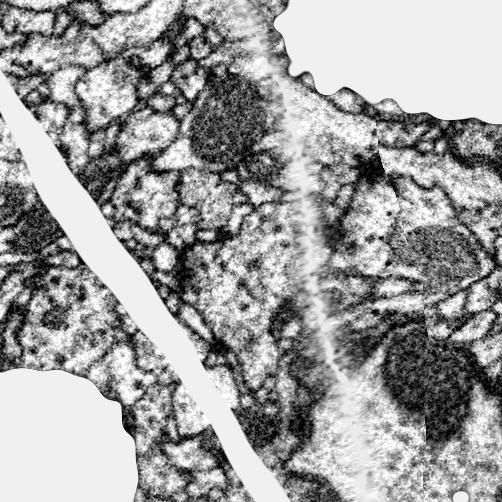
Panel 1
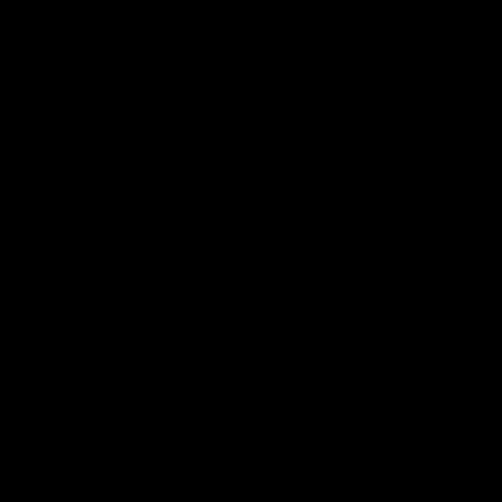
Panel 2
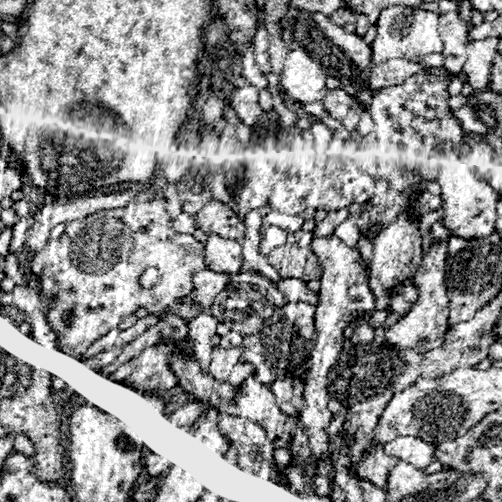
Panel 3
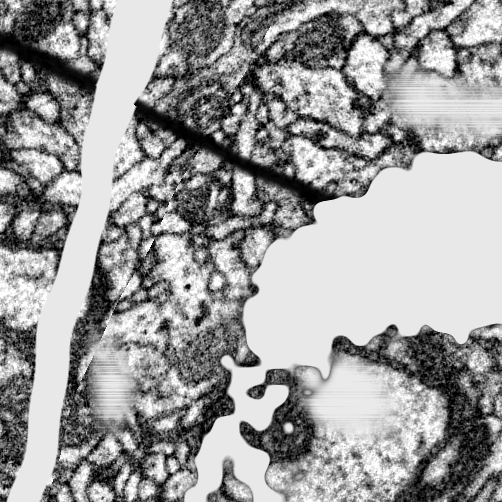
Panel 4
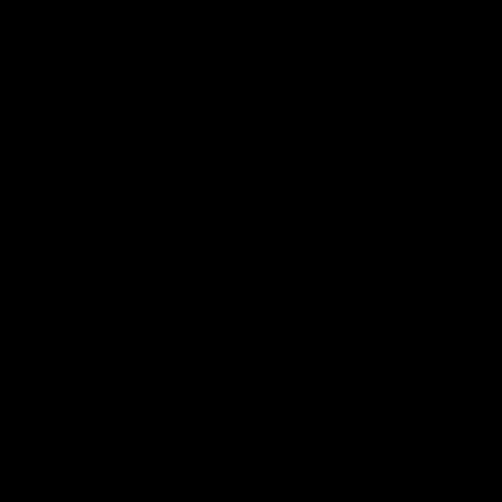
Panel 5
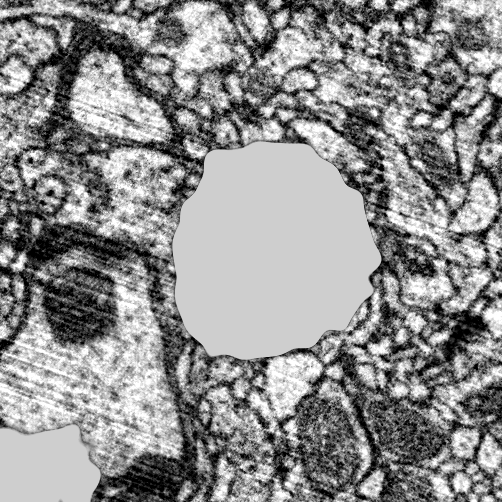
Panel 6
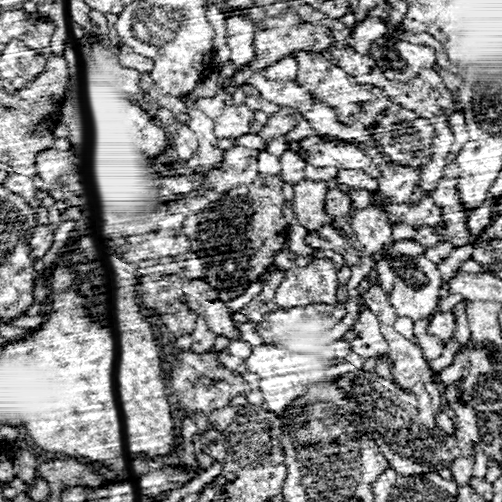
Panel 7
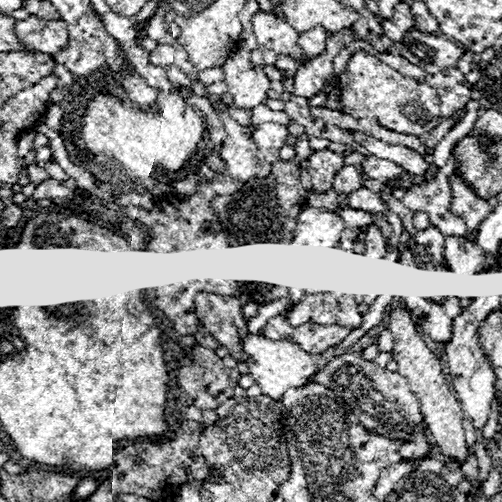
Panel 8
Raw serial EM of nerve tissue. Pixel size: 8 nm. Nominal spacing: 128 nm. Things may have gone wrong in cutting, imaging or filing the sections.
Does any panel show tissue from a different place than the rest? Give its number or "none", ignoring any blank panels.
none

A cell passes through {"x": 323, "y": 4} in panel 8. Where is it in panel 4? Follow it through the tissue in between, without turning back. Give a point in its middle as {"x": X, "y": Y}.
{"x": 82, "y": 115}

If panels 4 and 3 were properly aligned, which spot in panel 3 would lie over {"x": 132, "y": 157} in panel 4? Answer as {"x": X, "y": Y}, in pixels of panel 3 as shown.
{"x": 268, "y": 403}

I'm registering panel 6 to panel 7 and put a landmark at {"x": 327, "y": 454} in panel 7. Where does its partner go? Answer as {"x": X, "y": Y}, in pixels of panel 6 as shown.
{"x": 324, "y": 447}

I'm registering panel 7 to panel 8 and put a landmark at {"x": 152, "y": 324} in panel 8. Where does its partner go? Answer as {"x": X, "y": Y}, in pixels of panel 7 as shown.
{"x": 144, "y": 328}

